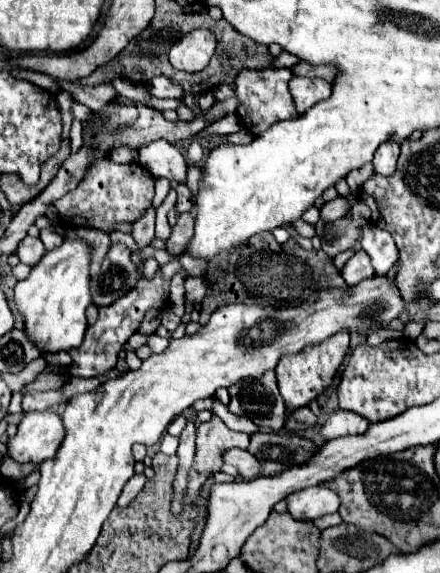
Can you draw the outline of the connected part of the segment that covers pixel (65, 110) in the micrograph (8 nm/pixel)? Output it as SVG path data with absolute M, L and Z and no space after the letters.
M59 91L59 95L57 95L57 105L59 105L59 111L61 111L61 115L63 115L63 137L67 139L69 127L71 127L71 121L69 121L69 119L73 119L73 117L69 117L69 95L67 95L65 91Z

